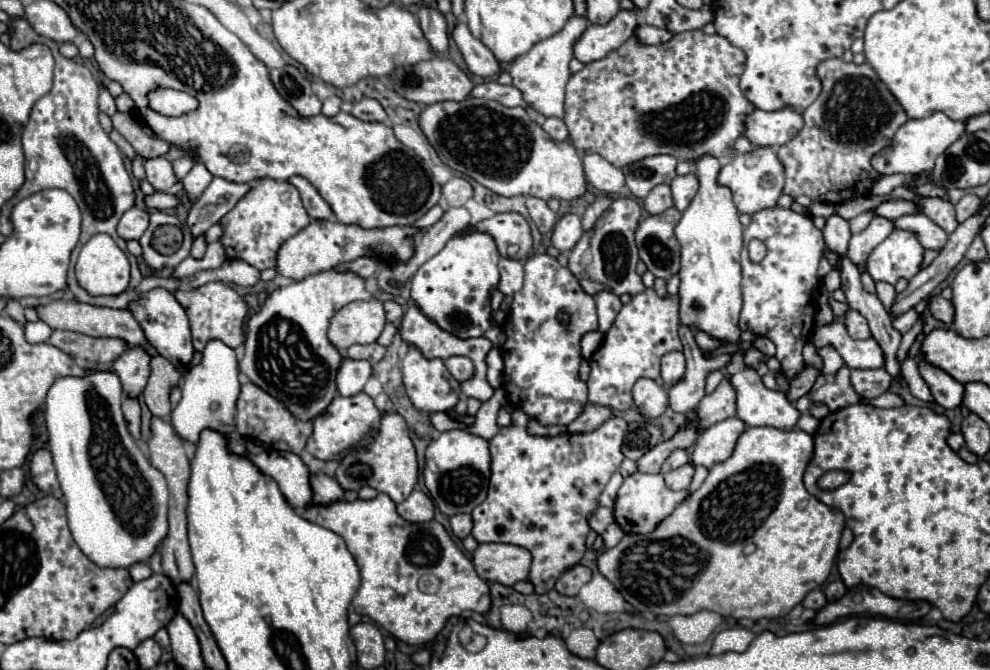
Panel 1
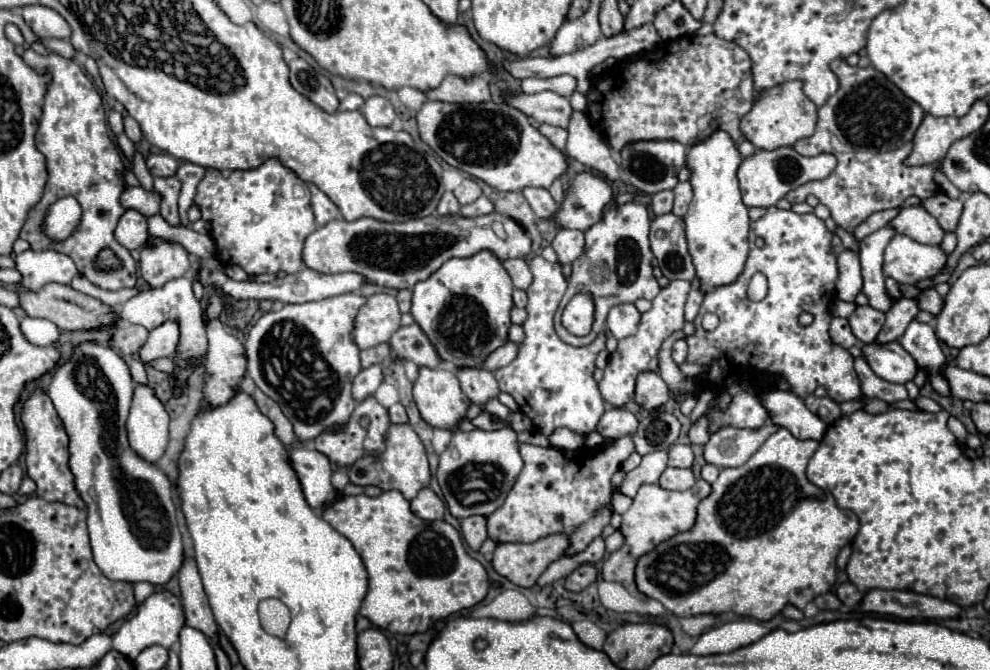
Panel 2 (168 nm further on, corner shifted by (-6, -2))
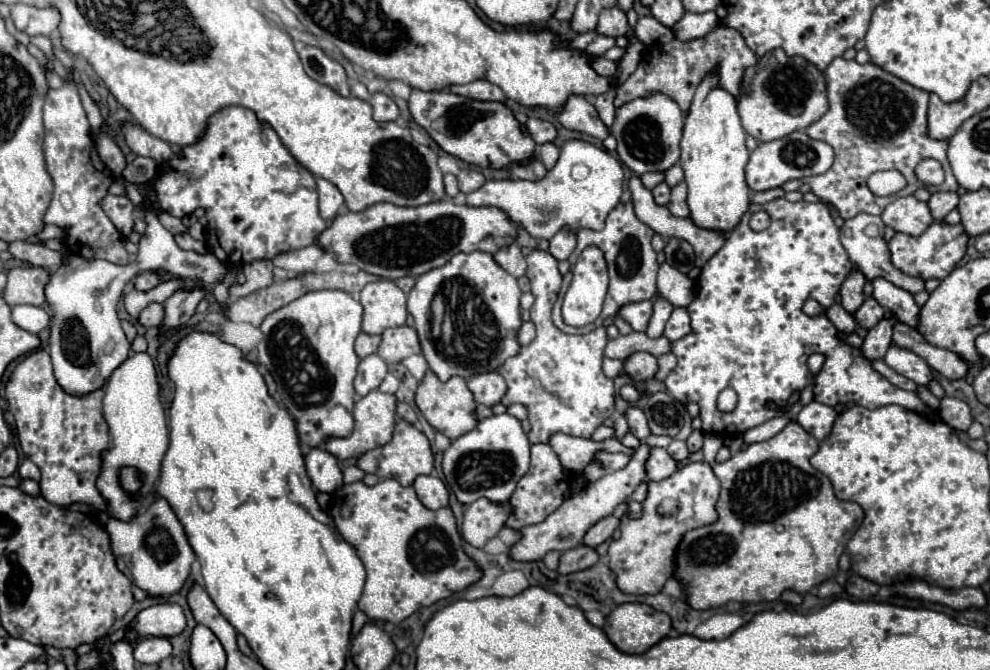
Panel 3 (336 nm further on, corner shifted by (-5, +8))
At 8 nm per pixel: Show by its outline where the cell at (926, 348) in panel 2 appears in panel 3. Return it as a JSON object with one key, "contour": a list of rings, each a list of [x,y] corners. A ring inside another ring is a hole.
{"contour":[[[884,278],[872,280],[872,286],[874,286],[872,296],[882,308],[892,310],[900,322],[904,322],[908,326],[916,326],[920,308],[916,306],[914,296],[910,292],[894,286],[892,282],[888,282]]]}

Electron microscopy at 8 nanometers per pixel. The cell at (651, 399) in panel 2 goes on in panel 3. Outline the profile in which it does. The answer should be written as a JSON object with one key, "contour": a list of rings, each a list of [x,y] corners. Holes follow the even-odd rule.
{"contour":[[[634,352],[624,360],[624,372],[634,380],[652,380],[654,374],[658,372],[658,362],[652,354],[648,352]]]}

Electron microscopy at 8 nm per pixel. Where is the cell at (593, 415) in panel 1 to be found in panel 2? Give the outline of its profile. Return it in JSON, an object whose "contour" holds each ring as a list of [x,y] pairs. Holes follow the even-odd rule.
{"contour":[[[613,408],[613,410],[607,410],[599,424],[597,424],[597,432],[603,436],[603,438],[617,438],[617,436],[625,436],[625,434],[631,434],[637,430],[637,418],[625,410],[625,408]]]}

